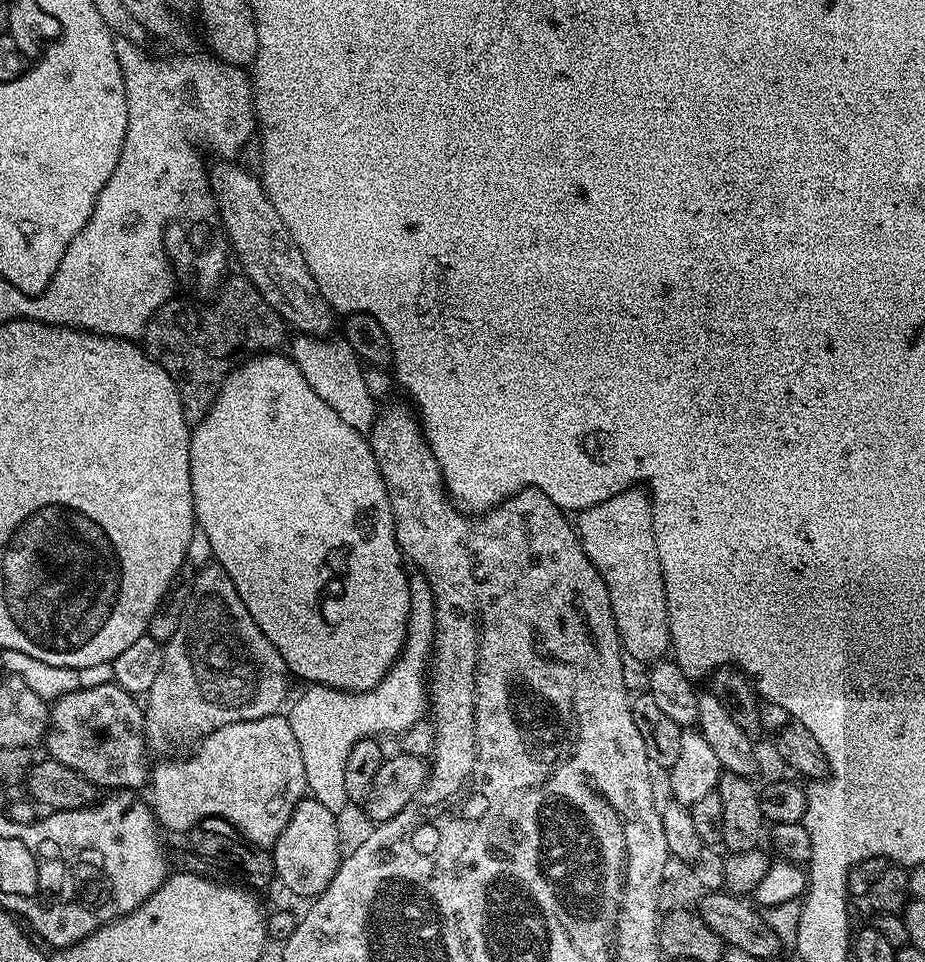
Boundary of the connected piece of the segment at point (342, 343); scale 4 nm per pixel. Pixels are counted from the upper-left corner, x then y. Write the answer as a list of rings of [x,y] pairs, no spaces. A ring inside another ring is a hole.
[[[303,334],[295,338],[297,340],[292,344],[290,355],[298,370],[302,370],[302,378],[310,382],[310,390],[314,390],[314,394],[318,394],[318,398],[322,398],[322,402],[326,402],[326,406],[330,406],[330,410],[334,410],[334,414],[342,418],[342,422],[362,434],[371,433],[372,425],[376,423],[378,407],[376,408],[376,400],[368,389],[368,380],[360,369],[362,361],[355,350],[343,338],[332,340],[328,336]]]

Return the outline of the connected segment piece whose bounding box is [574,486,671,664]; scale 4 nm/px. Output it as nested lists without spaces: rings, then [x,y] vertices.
[[[633,486],[626,491],[612,495],[610,499],[597,501],[594,506],[583,508],[578,512],[579,516],[575,517],[574,526],[577,535],[584,543],[585,550],[589,554],[594,554],[593,563],[607,582],[623,651],[630,658],[632,656],[648,664],[661,659],[669,651],[671,636],[663,574],[658,558],[656,535],[653,530],[652,500],[650,496],[646,496],[644,491],[646,490]]]

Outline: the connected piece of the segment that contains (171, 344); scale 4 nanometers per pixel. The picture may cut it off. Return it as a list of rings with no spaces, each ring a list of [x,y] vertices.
[[[243,275],[225,279],[209,304],[187,304],[173,298],[163,304],[144,328],[143,347],[174,382],[185,409],[203,413],[216,401],[224,379],[254,356],[275,352],[286,333],[284,319],[264,301]]]

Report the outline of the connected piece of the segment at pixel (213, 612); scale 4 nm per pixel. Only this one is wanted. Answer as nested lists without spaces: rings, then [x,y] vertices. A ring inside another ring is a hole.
[[[208,562],[197,574],[192,584],[192,597],[184,613],[179,613],[174,634],[163,645],[163,651],[158,678],[146,693],[146,740],[151,747],[152,744],[164,748],[183,740],[195,741],[222,726],[275,716],[281,711],[280,703],[284,700],[289,680],[282,654],[278,654],[270,638],[262,634],[222,565]]]

